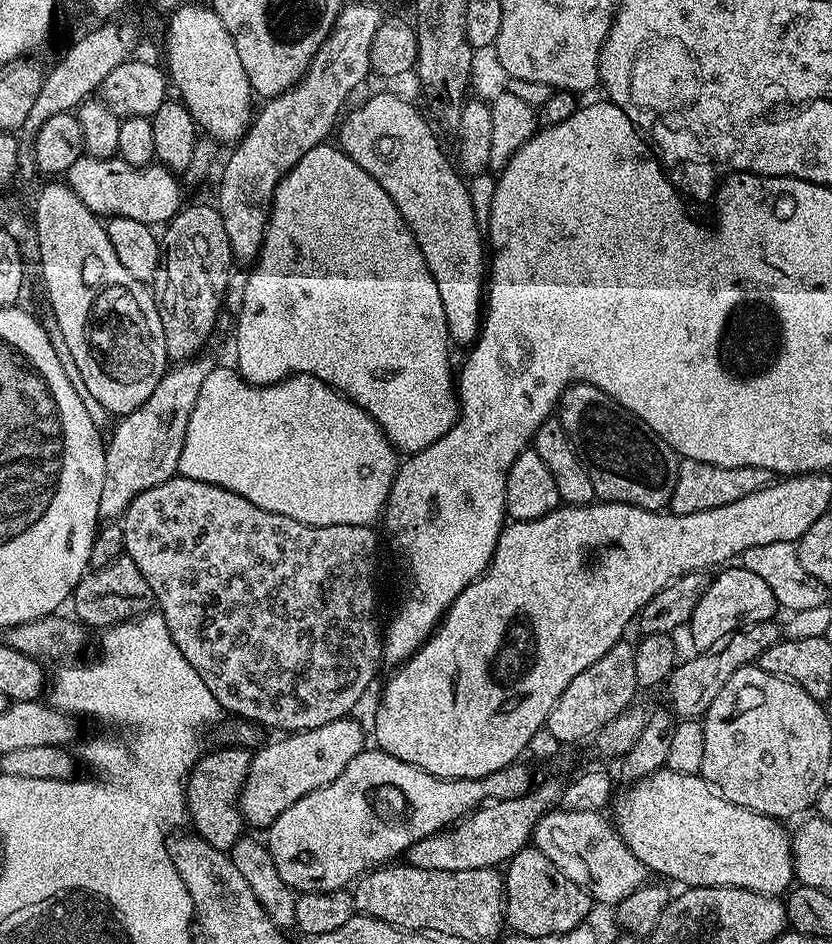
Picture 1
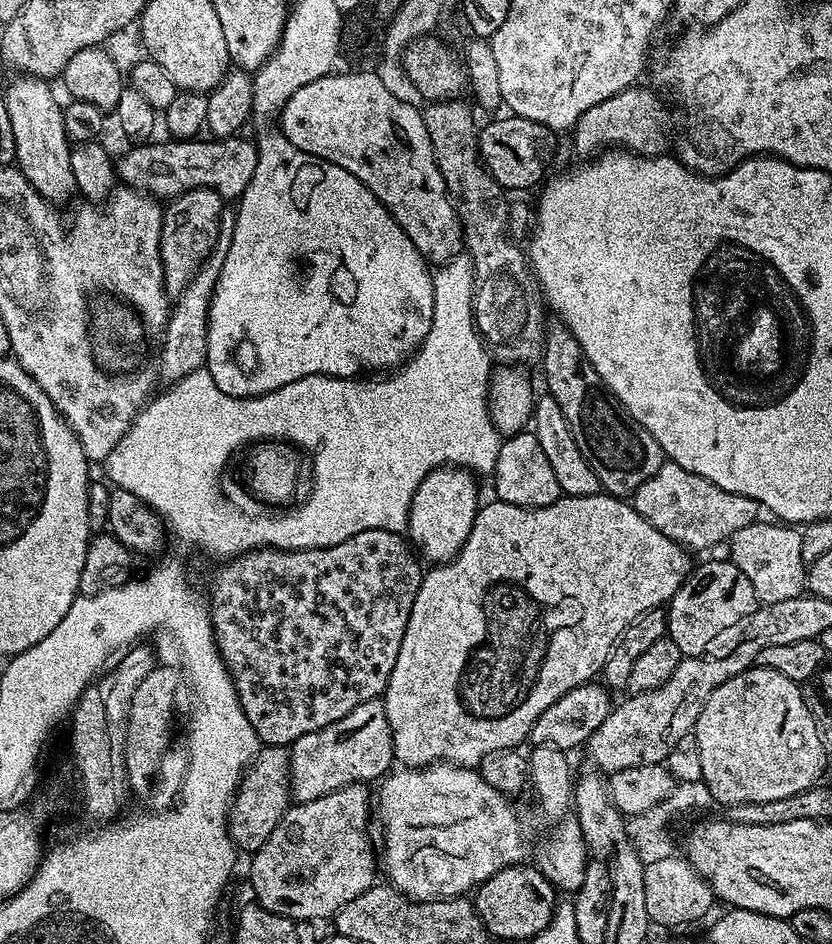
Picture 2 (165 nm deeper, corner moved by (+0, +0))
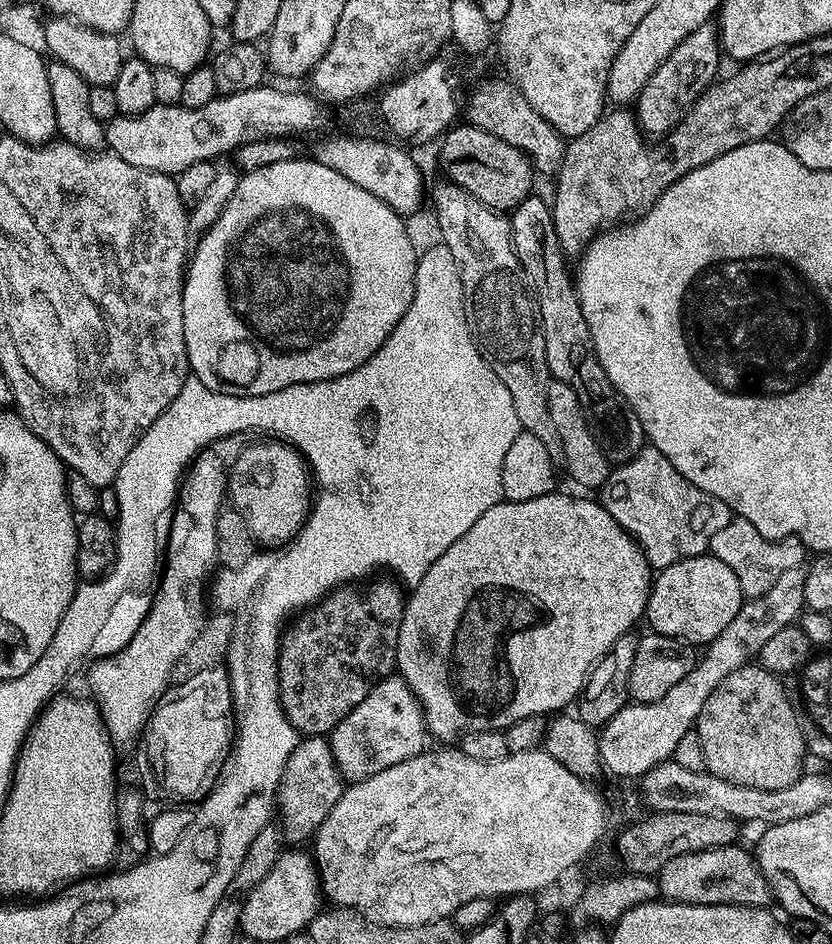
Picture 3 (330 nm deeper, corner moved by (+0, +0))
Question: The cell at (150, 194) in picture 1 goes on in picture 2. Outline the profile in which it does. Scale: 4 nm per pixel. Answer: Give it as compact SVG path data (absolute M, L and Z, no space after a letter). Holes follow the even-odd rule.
M241 138L204 139L168 142L172 144L137 143L121 160L119 157L117 177L127 187L137 188L157 198L171 198L195 188L209 188L225 201L235 201L246 190L250 178L254 178L254 166L258 166L255 143L251 139Z

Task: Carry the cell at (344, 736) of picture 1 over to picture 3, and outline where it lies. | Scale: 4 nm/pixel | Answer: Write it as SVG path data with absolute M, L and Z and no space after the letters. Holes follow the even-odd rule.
M389 674L379 680L370 694L366 694L366 698L362 698L362 702L358 702L358 706L354 706L354 710L350 710L350 714L332 729L332 757L345 781L365 780L390 766L406 762L411 756L420 755L425 747L424 736L426 725L420 700L399 674Z

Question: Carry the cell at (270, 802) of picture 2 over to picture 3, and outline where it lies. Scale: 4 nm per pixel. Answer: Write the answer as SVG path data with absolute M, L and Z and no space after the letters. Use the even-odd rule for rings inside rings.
M305 736L299 741L294 750L294 754L290 754L290 758L284 767L284 773L280 779L280 788L276 791L275 807L278 809L278 823L281 832L284 834L285 841L292 846L300 846L305 842L311 841L315 837L316 832L322 826L322 822L330 814L330 810L334 810L334 806L338 802L338 798L344 793L346 781L341 776L338 766L332 757L331 743L322 736Z

